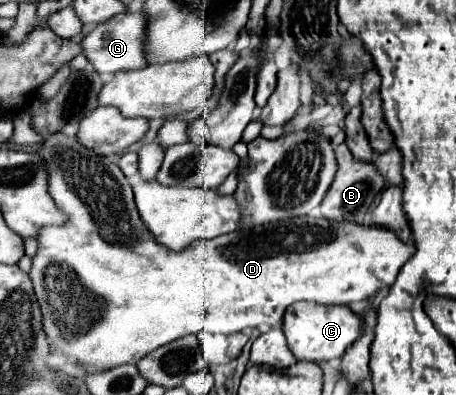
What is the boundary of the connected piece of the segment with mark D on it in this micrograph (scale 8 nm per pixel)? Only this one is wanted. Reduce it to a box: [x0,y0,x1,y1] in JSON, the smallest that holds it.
[30,131,414,371]

